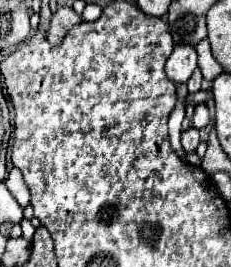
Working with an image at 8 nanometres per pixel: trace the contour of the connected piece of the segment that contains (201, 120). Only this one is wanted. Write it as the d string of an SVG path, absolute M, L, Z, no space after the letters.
M195 105L195 115L193 115L193 127L197 127L197 129L201 129L201 127L205 127L205 125L209 125L209 121L211 121L211 117L209 117L209 109L207 109L207 105Z

